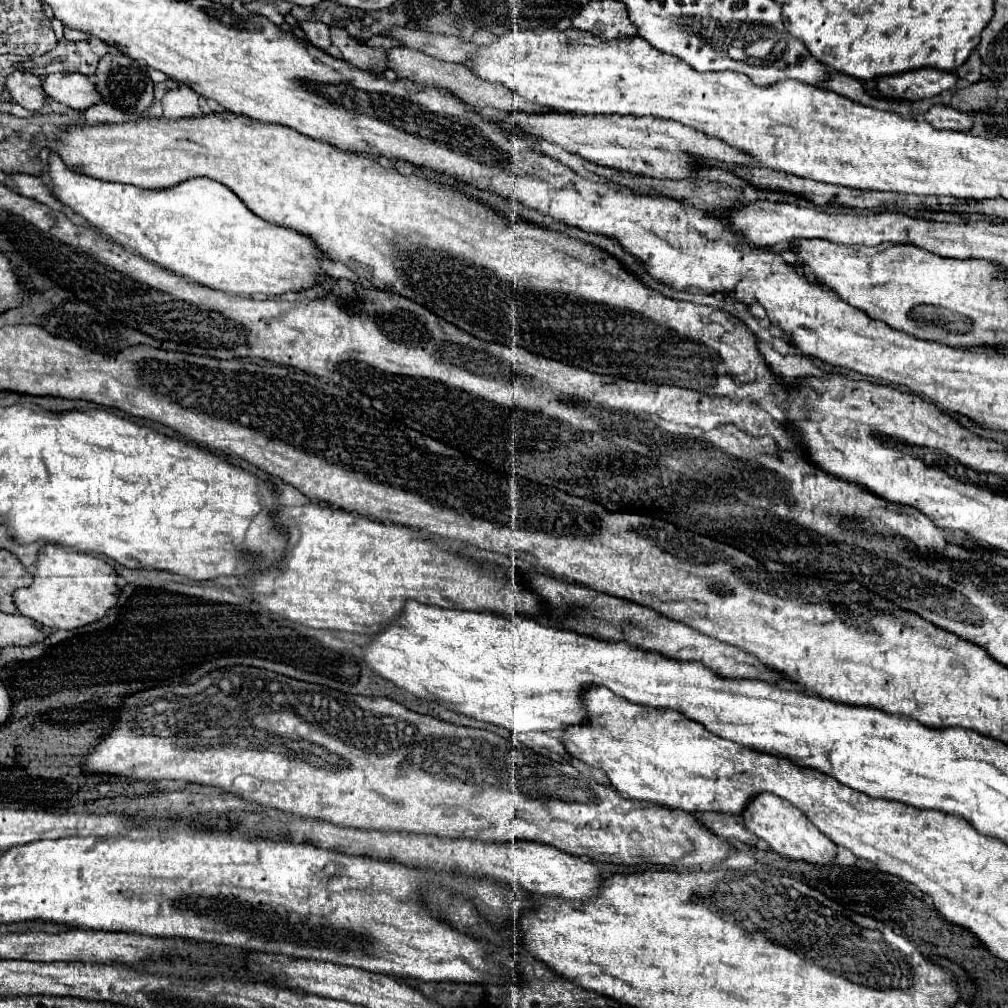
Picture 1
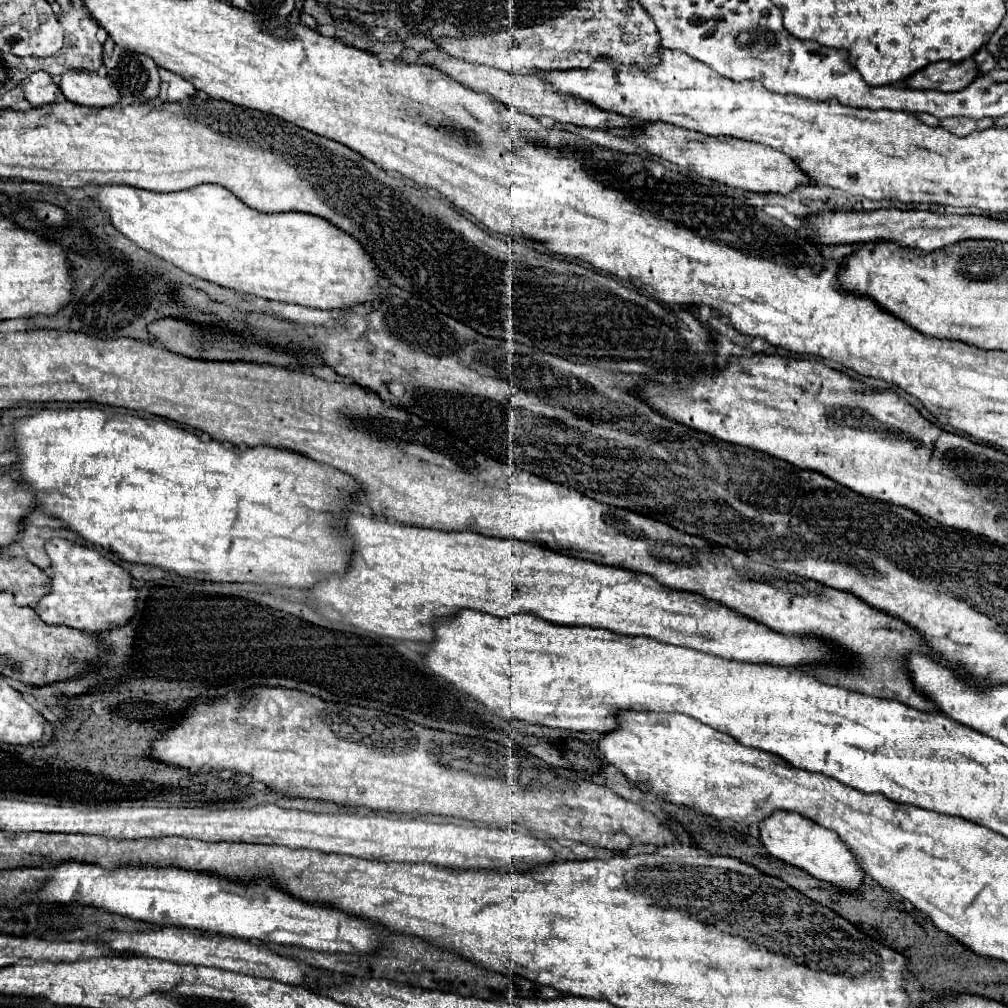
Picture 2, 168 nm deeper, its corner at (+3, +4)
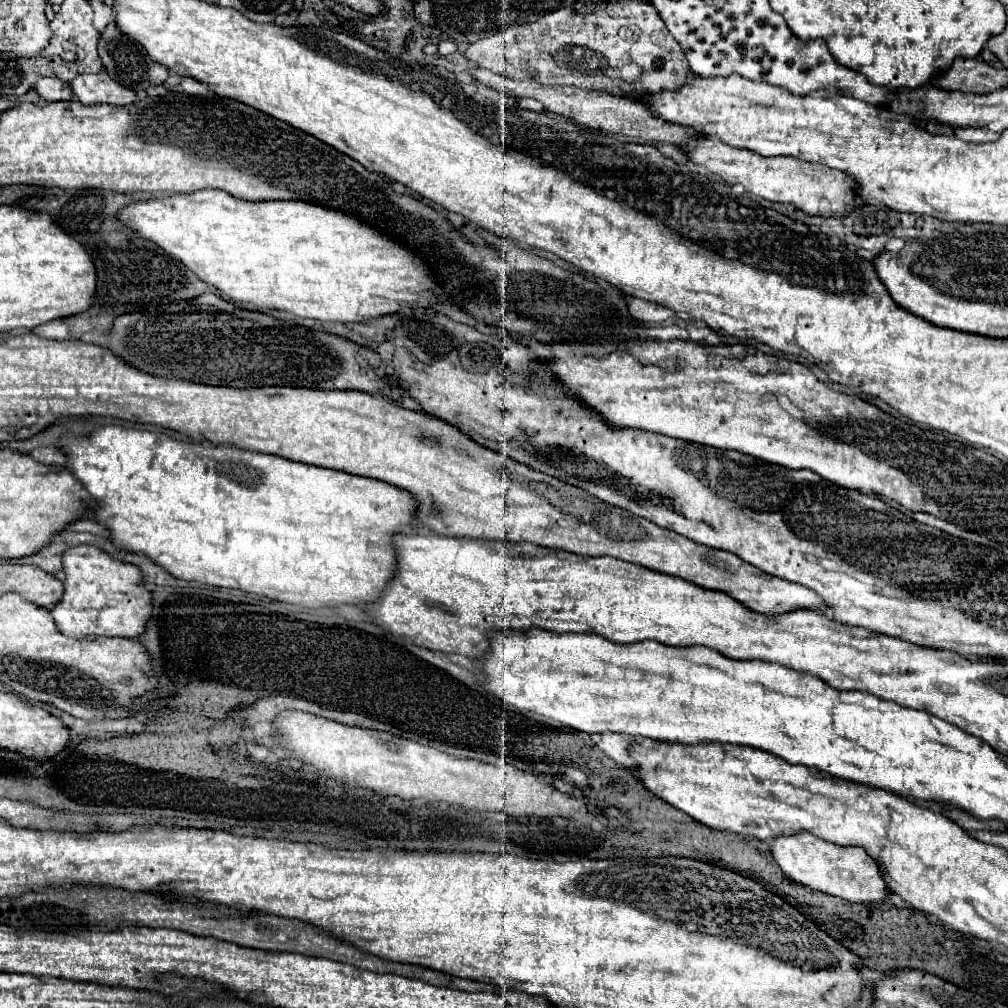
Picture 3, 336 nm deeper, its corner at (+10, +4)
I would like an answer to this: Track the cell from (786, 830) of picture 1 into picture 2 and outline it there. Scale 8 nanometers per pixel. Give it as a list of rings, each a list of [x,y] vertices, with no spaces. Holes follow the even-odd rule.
[[[776,811],[776,815],[770,815],[768,819],[764,819],[764,823],[760,823],[758,829],[760,829],[760,839],[764,847],[772,857],[786,861],[794,867],[800,867],[812,877],[828,881],[838,889],[852,891],[852,889],[858,889],[858,885],[862,883],[864,871],[856,863],[852,853],[846,849],[842,839],[834,831],[820,827],[812,819],[804,815],[796,815],[794,811]]]

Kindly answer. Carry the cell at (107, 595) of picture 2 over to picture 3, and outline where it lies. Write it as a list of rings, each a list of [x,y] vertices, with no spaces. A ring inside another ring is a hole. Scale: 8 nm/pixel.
[[[77,545],[63,555],[65,593],[63,599],[51,609],[59,631],[73,639],[91,637],[129,637],[145,633],[145,623],[153,611],[151,591],[145,587],[141,571],[131,565],[113,559],[105,551],[93,545]]]

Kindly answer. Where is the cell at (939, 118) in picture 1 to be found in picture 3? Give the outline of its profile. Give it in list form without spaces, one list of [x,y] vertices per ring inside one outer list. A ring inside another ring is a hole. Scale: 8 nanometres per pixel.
[[[965,127],[963,129],[963,139],[971,141],[971,143],[989,143],[989,141],[997,141],[1001,133],[991,133],[985,129],[973,129],[973,127]]]

